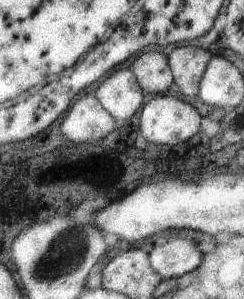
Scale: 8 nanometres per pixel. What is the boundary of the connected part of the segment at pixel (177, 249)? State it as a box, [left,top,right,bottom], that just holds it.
[149,237,203,279]

